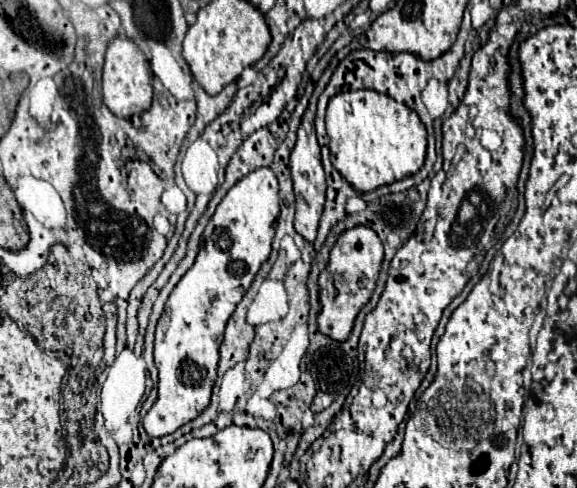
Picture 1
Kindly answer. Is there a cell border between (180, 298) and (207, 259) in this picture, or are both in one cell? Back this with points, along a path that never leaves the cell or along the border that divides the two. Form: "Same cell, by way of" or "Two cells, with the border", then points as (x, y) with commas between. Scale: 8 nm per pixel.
Same cell, by way of (194, 279)

